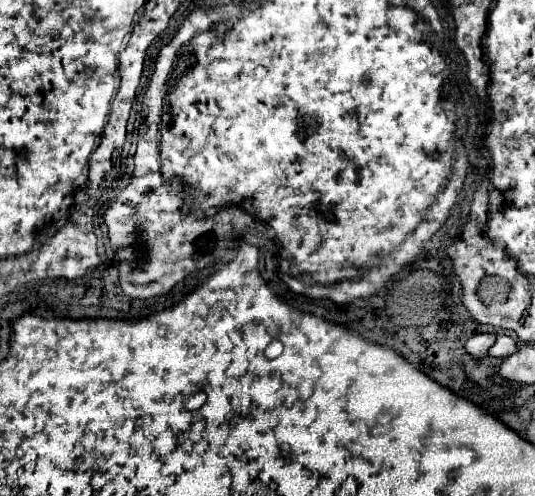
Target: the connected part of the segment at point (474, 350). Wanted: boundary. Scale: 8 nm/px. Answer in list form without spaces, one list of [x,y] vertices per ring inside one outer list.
[[[479,333],[479,335],[473,335],[473,337],[465,343],[465,349],[467,349],[467,353],[469,353],[471,357],[483,359],[493,343],[495,343],[495,335],[493,335],[493,333]]]

